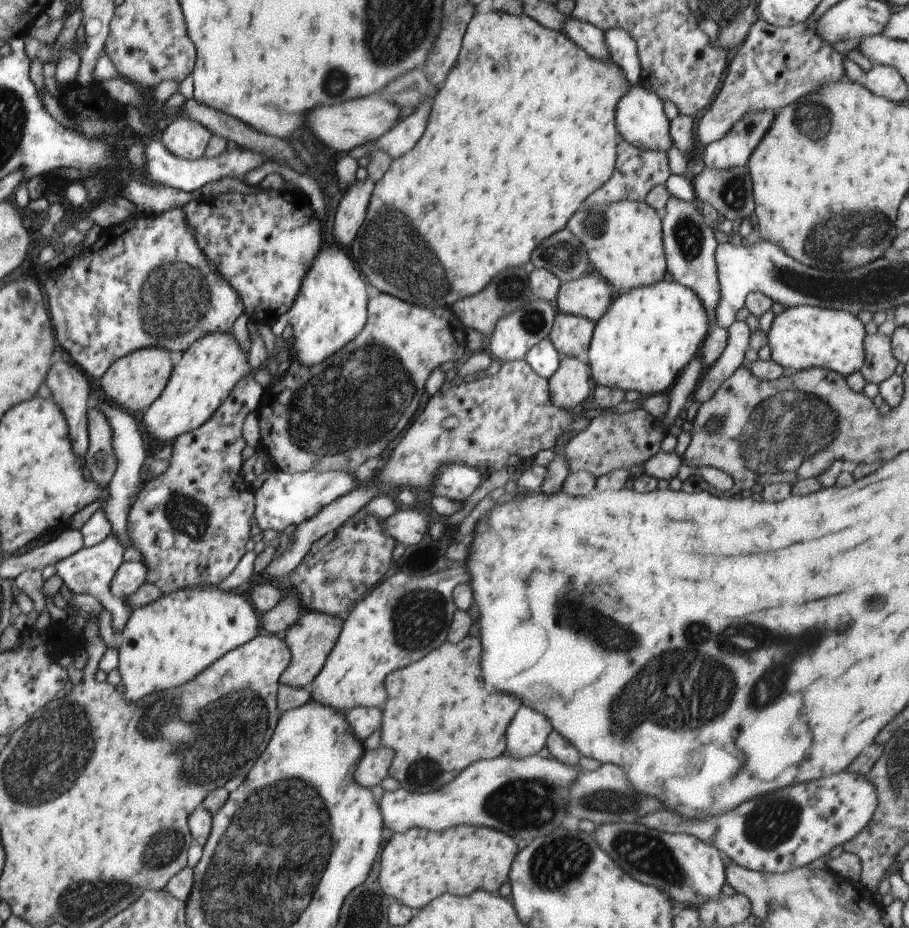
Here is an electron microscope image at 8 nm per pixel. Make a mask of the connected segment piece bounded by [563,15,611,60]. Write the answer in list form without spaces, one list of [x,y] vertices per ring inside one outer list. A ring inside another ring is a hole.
[[[571,15],[566,16],[563,22],[563,33],[570,40],[574,40],[590,56],[597,59],[611,60],[611,55],[605,45],[603,31],[597,26],[575,19]]]

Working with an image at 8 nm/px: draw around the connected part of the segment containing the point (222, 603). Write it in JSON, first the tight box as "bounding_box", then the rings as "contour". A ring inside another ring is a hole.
{"bounding_box":[117,585,263,702],"contour":[[[217,585],[179,588],[135,608],[120,633],[117,648],[125,699],[138,702],[148,695],[190,682],[222,655],[263,631],[257,611],[247,597],[221,590]]]}

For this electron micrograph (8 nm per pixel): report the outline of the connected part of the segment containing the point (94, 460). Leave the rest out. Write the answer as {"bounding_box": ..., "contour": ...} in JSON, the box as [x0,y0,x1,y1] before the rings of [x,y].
{"bounding_box":[85,402,117,489],"contour":[[[91,402],[89,414],[90,448],[85,456],[91,478],[107,489],[117,469],[117,456],[112,444],[112,429],[107,416]]]}

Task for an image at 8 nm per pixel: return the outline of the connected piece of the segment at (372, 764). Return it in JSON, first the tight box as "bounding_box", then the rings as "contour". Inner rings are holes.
{"bounding_box":[355,746,395,788],"contour":[[[380,746],[366,750],[355,768],[355,779],[361,787],[372,788],[389,776],[389,769],[395,757],[395,750]]]}

